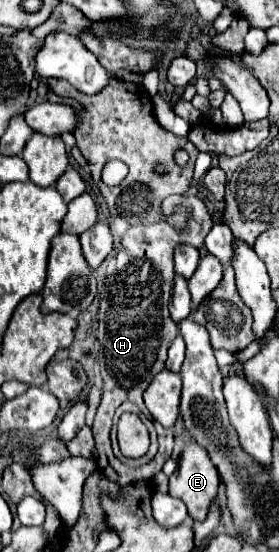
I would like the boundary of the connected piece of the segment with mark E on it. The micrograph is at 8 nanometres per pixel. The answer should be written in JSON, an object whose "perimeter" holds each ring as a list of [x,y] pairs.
{"perimeter":[[[194,441],[180,455],[174,475],[170,475],[170,495],[182,499],[194,521],[204,521],[218,495],[220,477],[210,457]]]}

